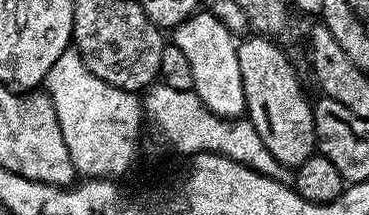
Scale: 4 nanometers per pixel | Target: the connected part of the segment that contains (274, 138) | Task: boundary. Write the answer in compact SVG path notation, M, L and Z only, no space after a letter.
M251 34L238 43L238 65L245 89L247 118L273 156L282 165L296 170L317 150L314 107L307 100L288 56L276 44L270 37Z

